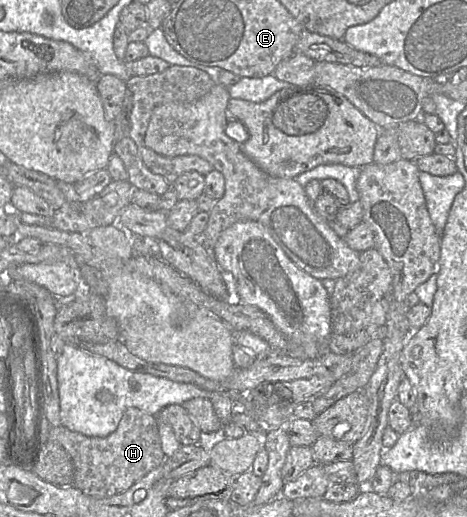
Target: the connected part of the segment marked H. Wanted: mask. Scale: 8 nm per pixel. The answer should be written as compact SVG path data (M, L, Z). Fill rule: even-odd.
M137 408L126 409L116 430L106 437L86 436L61 424L51 426L47 441L57 442L69 454L74 466L74 486L96 498L111 497L128 490L166 459L156 416Z

